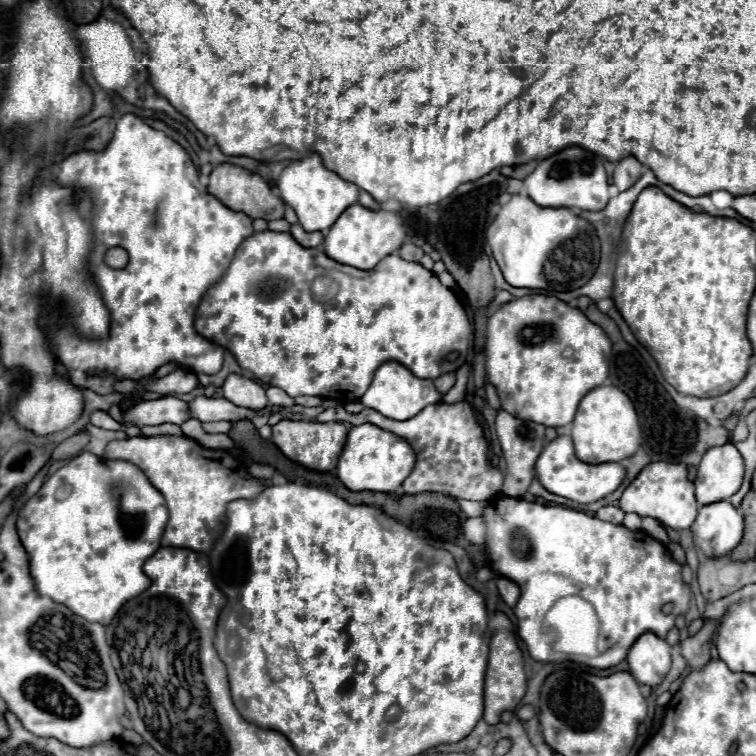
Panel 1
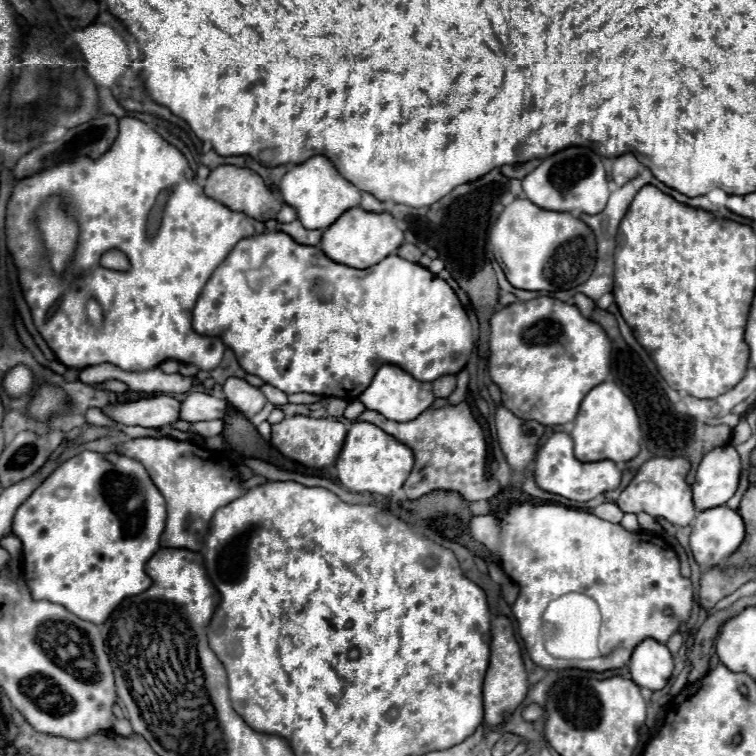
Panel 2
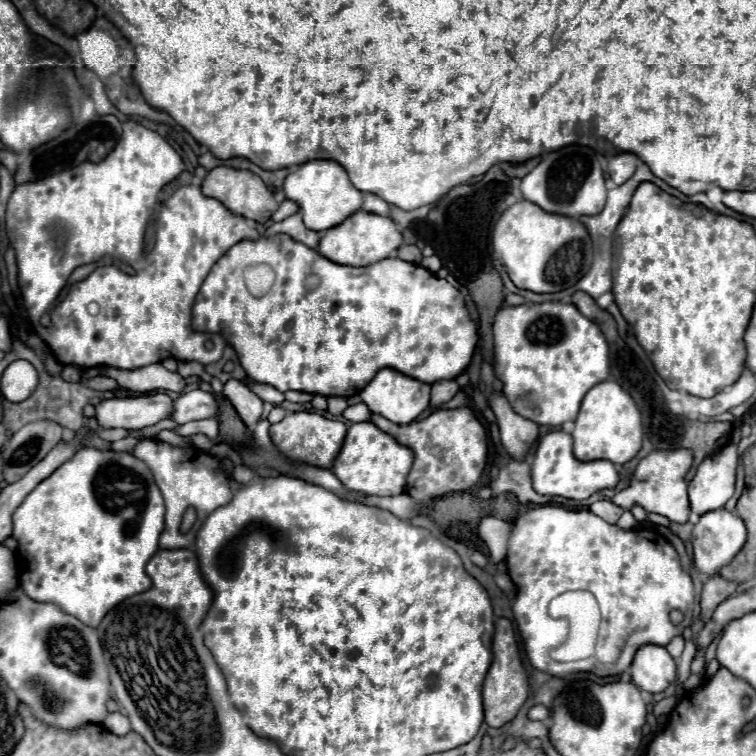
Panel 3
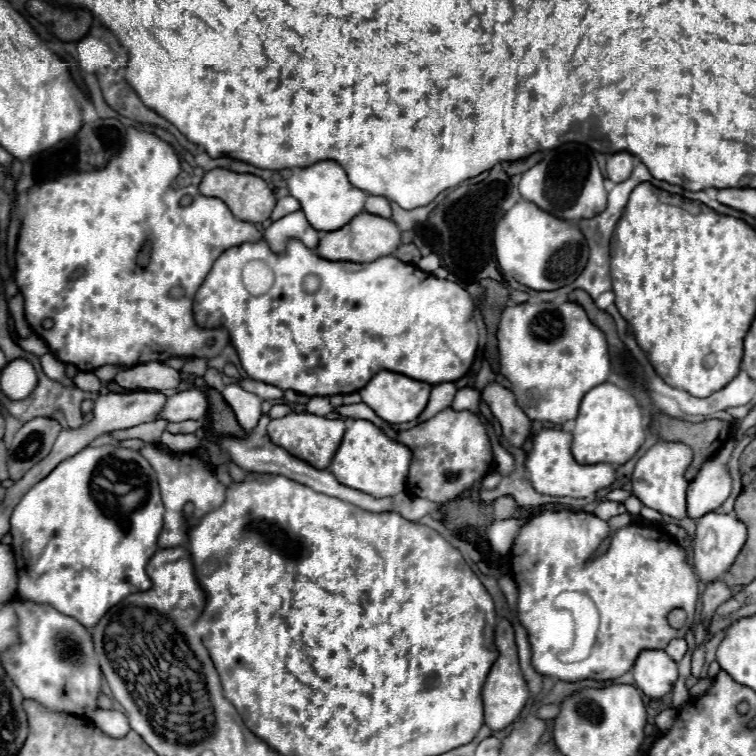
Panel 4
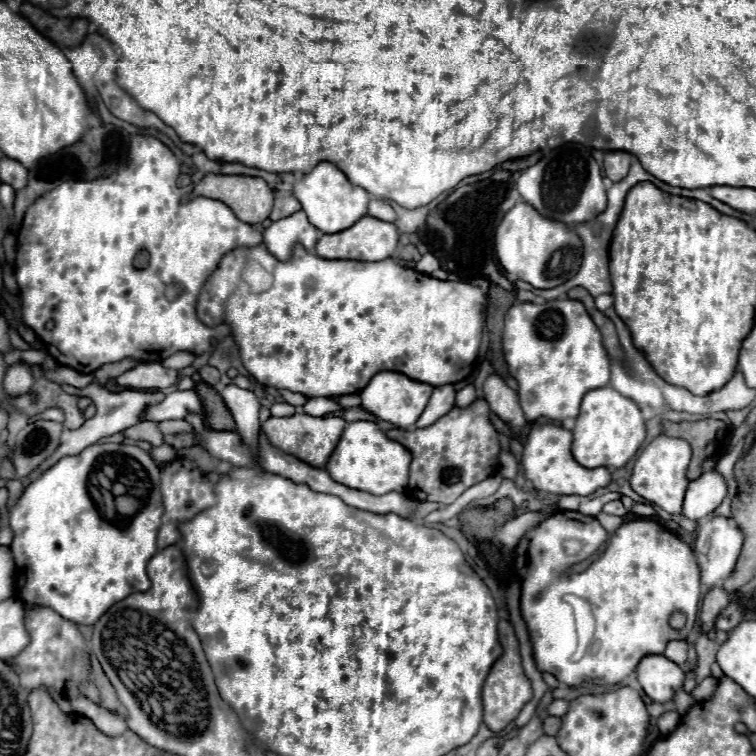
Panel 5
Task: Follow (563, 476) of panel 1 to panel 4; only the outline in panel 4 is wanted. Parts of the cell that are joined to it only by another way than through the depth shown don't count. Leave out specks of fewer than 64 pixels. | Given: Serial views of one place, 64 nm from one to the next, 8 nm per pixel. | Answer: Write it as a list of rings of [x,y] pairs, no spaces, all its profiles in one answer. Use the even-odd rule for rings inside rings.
[[[544,428],[532,436],[532,448],[526,454],[526,472],[540,494],[548,496],[570,496],[570,498],[588,498],[596,490],[606,488],[614,482],[614,468],[610,464],[578,464],[570,452],[572,434],[562,430]]]

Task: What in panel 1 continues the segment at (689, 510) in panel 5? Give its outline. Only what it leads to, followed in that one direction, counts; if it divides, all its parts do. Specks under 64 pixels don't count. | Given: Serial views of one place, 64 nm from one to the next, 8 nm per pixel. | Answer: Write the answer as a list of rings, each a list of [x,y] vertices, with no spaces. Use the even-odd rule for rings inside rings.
[[[732,444],[710,448],[702,458],[698,466],[698,476],[694,480],[698,504],[708,506],[728,500],[740,490],[742,476],[744,460]]]

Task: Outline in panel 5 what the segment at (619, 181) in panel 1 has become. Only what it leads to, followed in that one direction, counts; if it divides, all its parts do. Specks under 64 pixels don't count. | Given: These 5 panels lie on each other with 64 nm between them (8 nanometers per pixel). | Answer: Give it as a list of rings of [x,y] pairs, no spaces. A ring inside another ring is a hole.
[[[614,150],[614,152],[608,152],[604,156],[604,172],[612,182],[622,180],[622,176],[626,176],[626,172],[630,170],[630,164],[632,164],[632,154],[630,152]]]

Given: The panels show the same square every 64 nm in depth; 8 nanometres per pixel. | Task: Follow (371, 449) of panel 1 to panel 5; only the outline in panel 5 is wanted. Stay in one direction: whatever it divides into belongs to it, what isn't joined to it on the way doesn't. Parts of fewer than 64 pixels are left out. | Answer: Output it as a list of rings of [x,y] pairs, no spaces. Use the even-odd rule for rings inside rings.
[[[358,420],[346,426],[336,450],[326,462],[326,472],[332,476],[332,480],[348,488],[382,496],[388,492],[402,492],[406,488],[410,462],[412,456],[406,452],[406,448],[402,448],[402,444],[394,444],[390,438],[386,438],[386,434],[374,422]]]

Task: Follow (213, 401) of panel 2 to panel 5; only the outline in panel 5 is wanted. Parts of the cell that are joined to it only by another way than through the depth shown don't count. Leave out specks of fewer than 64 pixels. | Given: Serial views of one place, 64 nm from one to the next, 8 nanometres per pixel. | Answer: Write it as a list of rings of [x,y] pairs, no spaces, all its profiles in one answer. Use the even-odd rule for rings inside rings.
[[[182,390],[182,392],[170,392],[164,396],[162,402],[148,404],[142,420],[154,420],[154,422],[164,422],[164,420],[182,420],[186,414],[196,412],[200,414],[200,398],[194,390]]]

